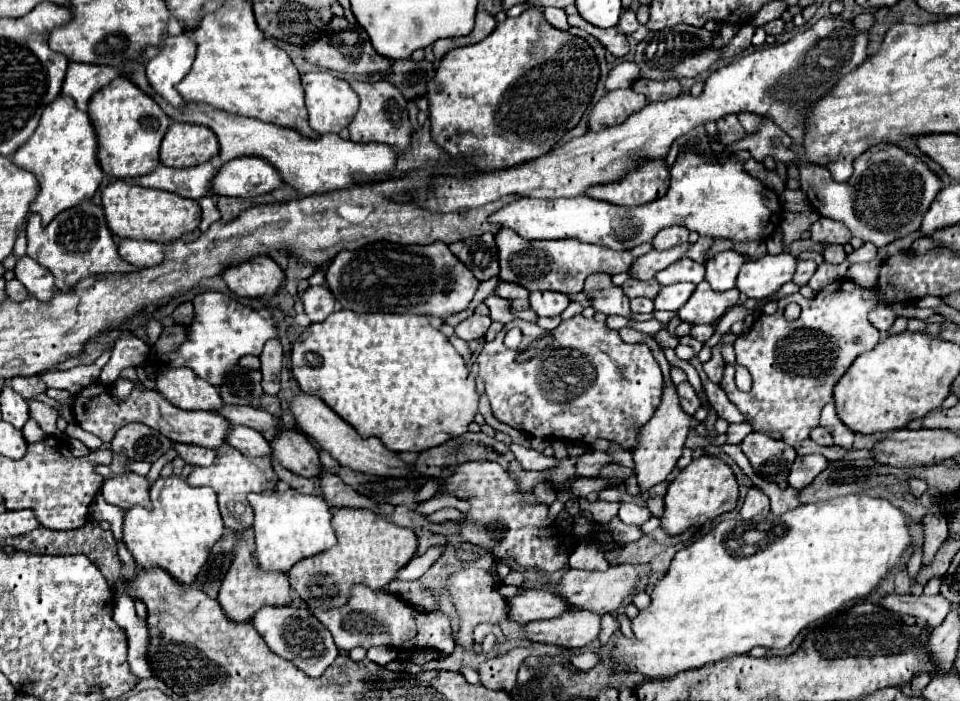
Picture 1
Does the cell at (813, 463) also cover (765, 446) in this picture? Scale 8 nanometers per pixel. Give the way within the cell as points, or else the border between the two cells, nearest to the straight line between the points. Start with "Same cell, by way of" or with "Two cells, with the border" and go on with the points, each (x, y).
Two cells, with the border (787, 480), (788, 476), (790, 475), (790, 470), (793, 466), (794, 460), (797, 458), (797, 455)

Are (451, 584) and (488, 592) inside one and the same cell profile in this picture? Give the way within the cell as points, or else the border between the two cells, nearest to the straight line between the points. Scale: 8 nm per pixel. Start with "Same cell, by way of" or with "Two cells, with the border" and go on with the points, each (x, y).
Same cell, by way of (468, 597)

